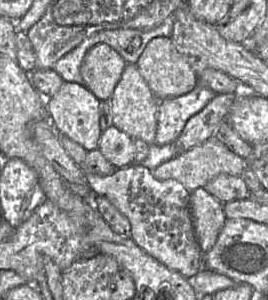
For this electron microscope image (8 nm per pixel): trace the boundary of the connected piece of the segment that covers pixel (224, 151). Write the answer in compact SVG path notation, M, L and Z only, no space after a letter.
M215 137L188 151L180 152L173 159L161 164L152 175L159 181L168 179L177 180L190 193L204 186L220 174L241 176L247 169L247 161L236 155Z

